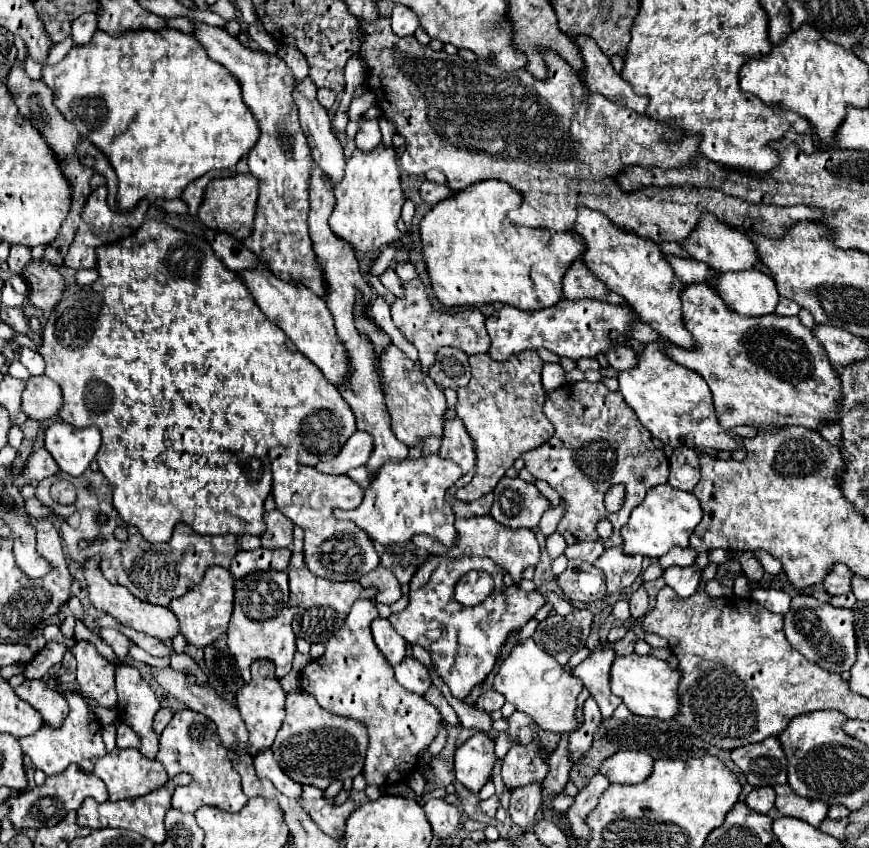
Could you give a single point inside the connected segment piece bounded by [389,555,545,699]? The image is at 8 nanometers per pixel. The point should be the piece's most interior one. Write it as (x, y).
(463, 642)

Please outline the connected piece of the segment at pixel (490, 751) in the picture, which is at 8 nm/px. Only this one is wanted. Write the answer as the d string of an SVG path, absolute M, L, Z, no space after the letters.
M479 731L469 737L455 753L455 777L469 791L479 793L491 779L491 771L497 763L495 741L487 733Z

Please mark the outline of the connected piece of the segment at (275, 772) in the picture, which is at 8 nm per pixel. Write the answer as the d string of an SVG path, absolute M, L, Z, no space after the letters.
M265 749L261 753L257 753L253 757L253 765L257 769L259 777L267 777L283 795L291 797L291 799L299 799L301 797L301 785L293 783L293 779L289 779L281 767L277 765L277 761L273 759L273 751Z

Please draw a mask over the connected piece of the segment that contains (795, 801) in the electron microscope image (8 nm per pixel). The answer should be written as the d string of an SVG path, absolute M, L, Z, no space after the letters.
M775 785L775 791L777 791L775 807L781 815L803 819L813 827L819 827L821 821L827 817L829 811L827 803L821 803L819 799L799 797L789 785Z

